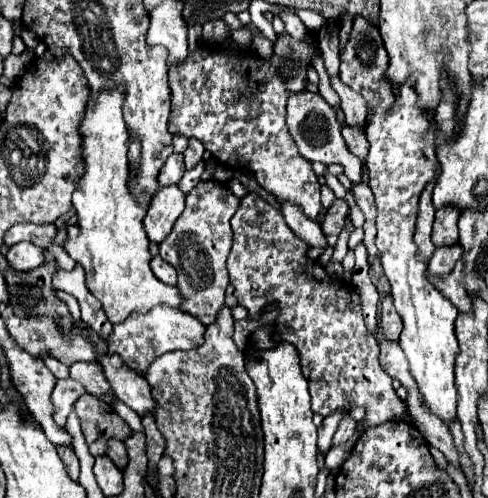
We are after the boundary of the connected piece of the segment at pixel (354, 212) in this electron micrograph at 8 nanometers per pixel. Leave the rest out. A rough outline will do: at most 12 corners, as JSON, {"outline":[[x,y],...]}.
{"outline":[[351,190],[345,199],[351,210],[351,220],[356,228],[365,222],[361,209],[356,204]]}

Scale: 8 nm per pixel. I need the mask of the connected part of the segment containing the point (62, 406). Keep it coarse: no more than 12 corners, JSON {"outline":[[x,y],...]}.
{"outline":[[72,378],[58,380],[50,400],[54,422],[64,428],[74,402],[88,394]]}

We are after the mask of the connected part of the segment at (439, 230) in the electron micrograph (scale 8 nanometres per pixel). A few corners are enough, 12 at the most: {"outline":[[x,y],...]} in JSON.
{"outline":[[454,208],[436,212],[432,242],[436,248],[458,242]]}

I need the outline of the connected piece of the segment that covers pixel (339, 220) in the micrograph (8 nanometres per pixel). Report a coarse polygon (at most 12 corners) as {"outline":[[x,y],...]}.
{"outline":[[334,200],[322,220],[324,234],[340,234],[346,202]]}

